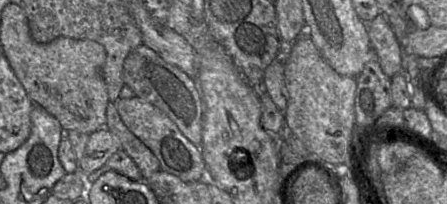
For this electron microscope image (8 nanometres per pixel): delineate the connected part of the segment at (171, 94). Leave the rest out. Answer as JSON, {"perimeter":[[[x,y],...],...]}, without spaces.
{"perimeter":[[[141,44],[124,61],[123,81],[133,90],[135,96],[163,111],[188,140],[201,146],[203,103],[195,79],[164,61],[145,44]]]}

